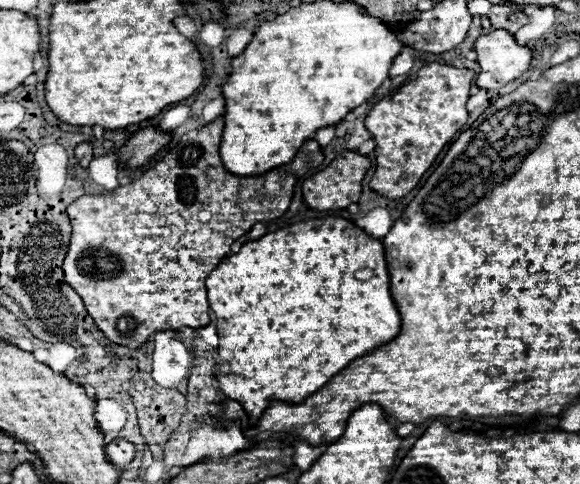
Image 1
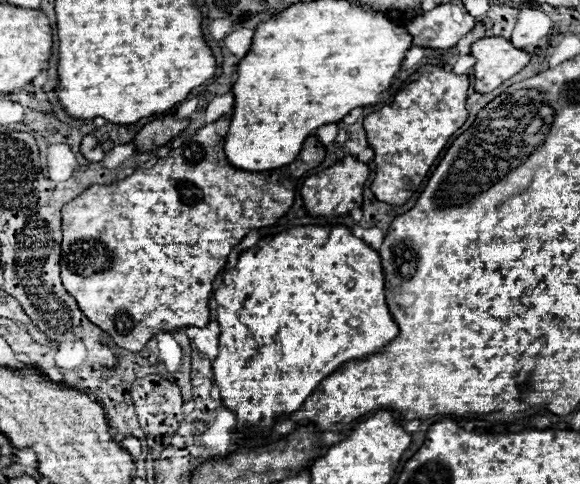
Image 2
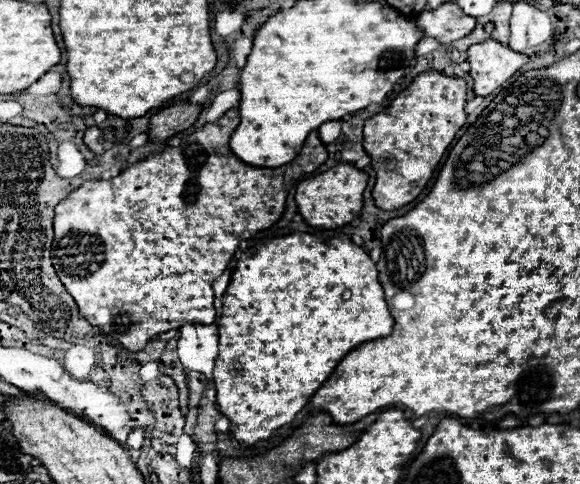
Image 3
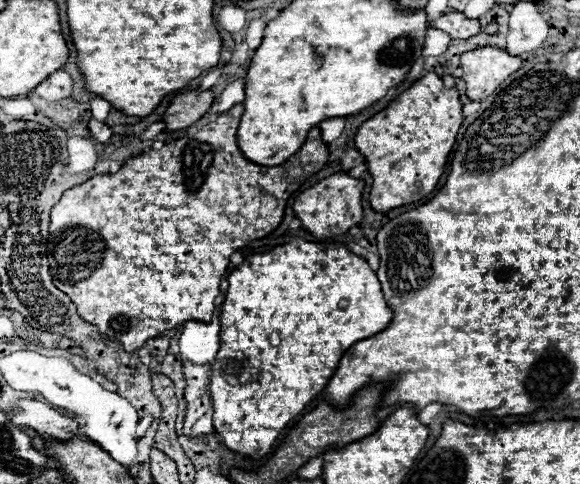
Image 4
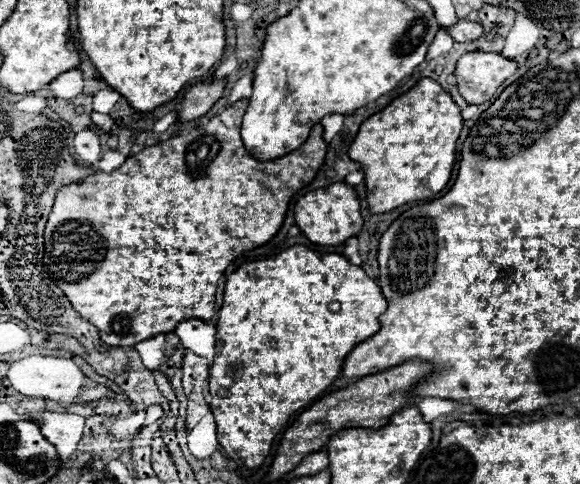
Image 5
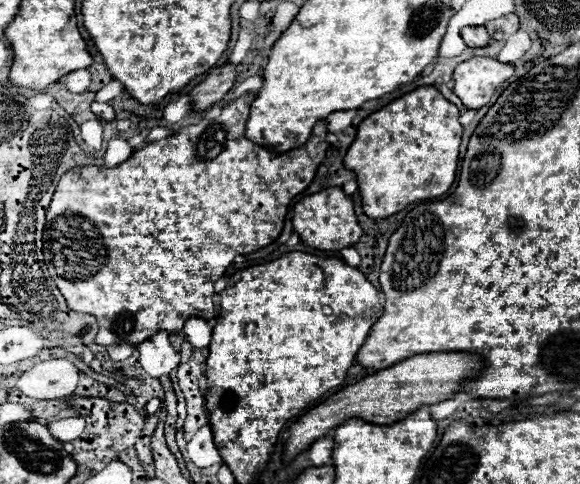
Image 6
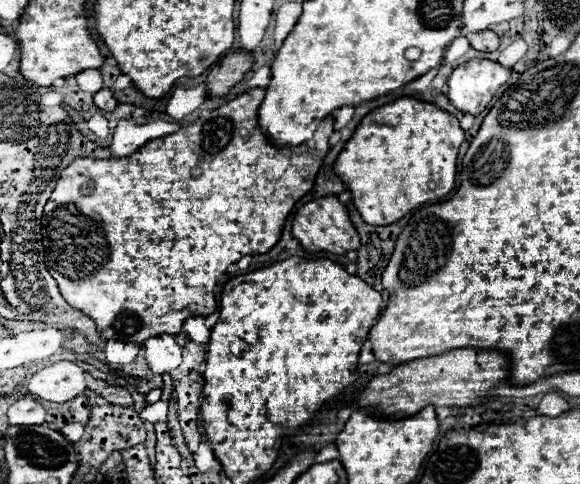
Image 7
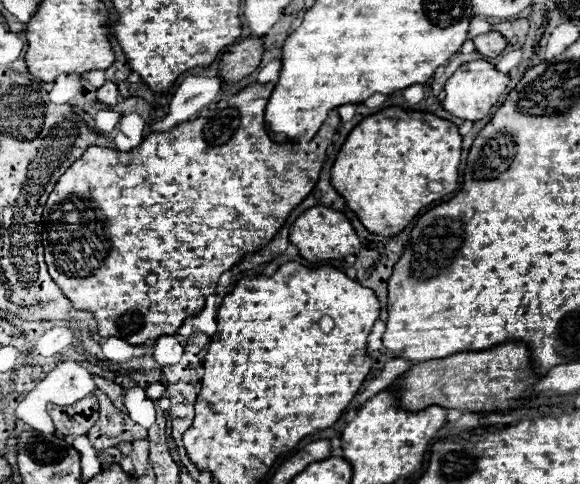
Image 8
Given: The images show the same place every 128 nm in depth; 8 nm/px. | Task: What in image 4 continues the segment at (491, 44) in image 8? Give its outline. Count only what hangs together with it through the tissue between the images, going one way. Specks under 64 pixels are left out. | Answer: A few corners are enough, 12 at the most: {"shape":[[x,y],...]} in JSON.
{"shape":[[462,12],[444,14],[430,26],[466,40],[480,32],[478,20]]}

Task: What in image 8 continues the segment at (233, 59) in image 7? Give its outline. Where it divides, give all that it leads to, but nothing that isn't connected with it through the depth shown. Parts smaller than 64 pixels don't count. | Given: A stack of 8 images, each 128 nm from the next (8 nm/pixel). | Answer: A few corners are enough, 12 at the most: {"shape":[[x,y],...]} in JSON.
{"shape":[[244,38],[224,52],[226,84],[252,74],[264,54],[262,38]]}

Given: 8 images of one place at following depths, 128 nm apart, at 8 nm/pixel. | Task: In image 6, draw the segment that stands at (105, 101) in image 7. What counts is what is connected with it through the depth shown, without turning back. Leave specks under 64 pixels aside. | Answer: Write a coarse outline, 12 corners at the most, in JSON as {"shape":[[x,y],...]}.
{"shape":[[92,102],[92,112],[102,120],[114,120],[116,112],[106,102]]}

